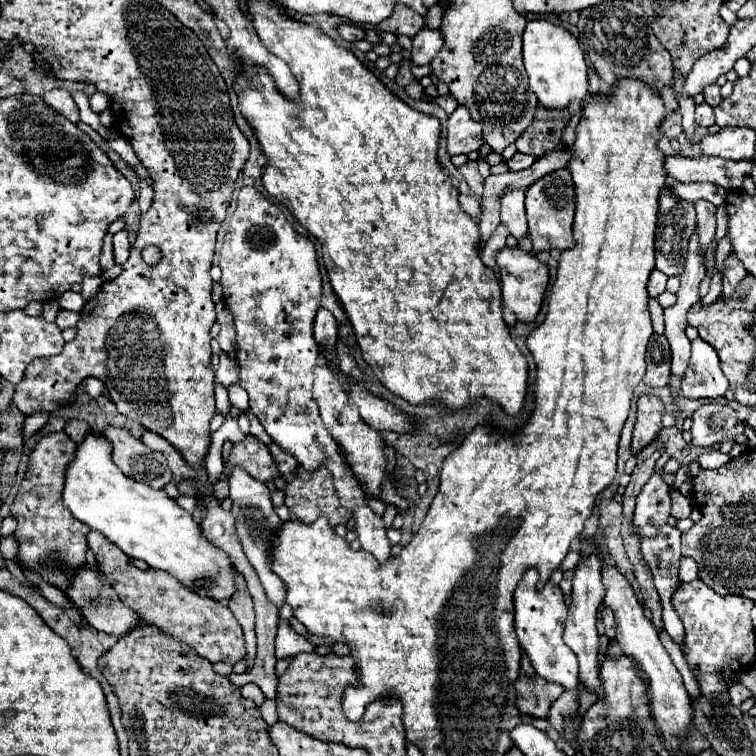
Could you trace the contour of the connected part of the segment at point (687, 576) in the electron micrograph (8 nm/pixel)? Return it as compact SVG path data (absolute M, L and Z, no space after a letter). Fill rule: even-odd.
M682 557L682 563L680 563L680 581L682 583L690 583L694 579L698 579L698 567L696 567L696 563L692 563L692 559Z

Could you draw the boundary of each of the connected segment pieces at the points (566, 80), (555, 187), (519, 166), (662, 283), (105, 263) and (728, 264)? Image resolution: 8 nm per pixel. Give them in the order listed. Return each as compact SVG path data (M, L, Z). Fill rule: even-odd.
M544 19L530 21L524 31L524 67L530 89L546 109L566 109L572 101L584 101L588 95L588 67L584 53L570 31Z
M558 169L554 173L544 175L536 183L532 183L526 191L526 219L528 233L532 239L534 251L552 251L552 249L572 249L572 217L574 217L574 189L572 177L568 169Z
M516 153L516 155L514 155L514 157L510 159L510 161L506 161L506 163L508 163L510 171L522 171L522 169L528 169L528 167L532 167L536 159L538 159L536 155L526 155L526 153Z
M652 271L650 281L648 281L648 293L650 293L650 297L656 299L660 293L664 293L666 291L666 281L668 281L666 275L660 275L660 271Z
M108 233L104 237L104 247L102 247L102 255L100 255L100 269L106 271L114 267L114 253L112 253L112 235Z
M730 253L726 259L724 259L724 273L722 273L722 285L724 285L724 297L728 299L736 285L746 277L746 269L742 267L742 263Z

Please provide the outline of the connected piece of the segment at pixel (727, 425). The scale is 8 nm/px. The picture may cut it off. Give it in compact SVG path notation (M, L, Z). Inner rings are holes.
M704 403L692 415L692 445L712 447L734 435L734 425L738 423L736 413L728 405Z

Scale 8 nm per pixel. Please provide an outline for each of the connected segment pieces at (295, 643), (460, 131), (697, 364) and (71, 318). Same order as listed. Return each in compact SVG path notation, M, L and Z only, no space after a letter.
M280 619L280 627L278 627L278 637L276 637L276 657L278 659L284 659L284 657L294 657L298 653L304 653L304 651L314 651L316 645L298 635L288 621Z
M458 105L458 109L448 117L448 153L458 155L458 153L472 153L478 151L484 143L482 137L482 125L476 123L466 107Z
M702 339L692 341L692 357L682 379L682 395L688 399L716 399L728 391L728 379L720 369L716 351Z
M60 311L58 313L58 317L56 317L56 321L54 321L60 329L66 329L66 327L74 327L76 323L78 323L78 313L74 313L74 311Z

